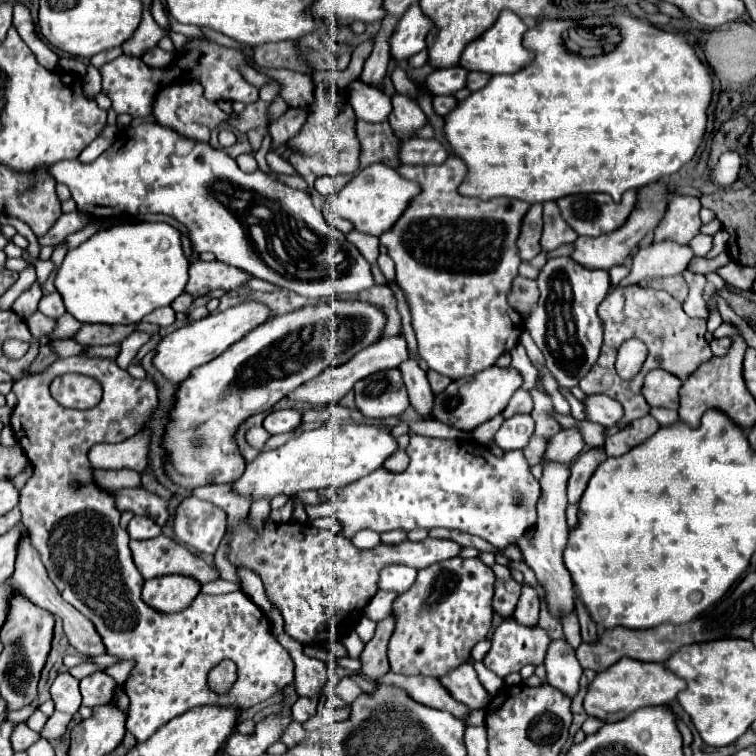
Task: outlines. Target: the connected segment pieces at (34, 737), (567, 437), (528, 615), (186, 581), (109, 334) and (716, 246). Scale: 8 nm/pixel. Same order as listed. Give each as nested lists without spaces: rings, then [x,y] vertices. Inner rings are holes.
[[[25,722],[16,723],[15,728],[11,734],[11,746],[13,746],[13,752],[21,752],[21,750],[27,750],[33,742],[39,740],[39,734],[29,730],[25,726]]]
[[[573,426],[573,428],[557,432],[555,436],[551,436],[547,440],[547,450],[545,450],[543,458],[553,460],[553,462],[569,464],[569,462],[575,462],[575,458],[579,456],[579,452],[583,448],[585,448],[583,436],[581,436],[579,428]]]
[[[523,584],[513,616],[523,626],[535,626],[537,624],[537,620],[539,620],[539,596],[537,596],[537,590],[533,586]]]
[[[167,574],[153,580],[147,580],[143,586],[143,600],[161,612],[185,610],[193,598],[199,594],[201,584],[195,578],[183,574]]]
[[[83,324],[73,340],[81,346],[99,346],[99,344],[121,344],[135,326],[95,326]]]
[[[720,230],[713,236],[713,248],[707,254],[706,258],[714,258],[719,255],[721,252],[726,251],[727,242],[730,236],[729,233],[725,230]]]

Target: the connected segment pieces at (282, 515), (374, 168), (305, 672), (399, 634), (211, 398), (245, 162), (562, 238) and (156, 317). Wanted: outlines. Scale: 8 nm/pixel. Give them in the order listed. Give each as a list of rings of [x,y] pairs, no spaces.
[[[287,502],[283,508],[271,512],[271,520],[275,520],[275,522],[289,522],[291,514],[293,514],[293,508],[295,508],[295,502]]]
[[[371,164],[357,172],[335,196],[335,212],[349,220],[355,230],[371,234],[371,236],[381,236],[387,232],[395,220],[403,214],[403,210],[409,206],[411,198],[419,194],[419,186],[411,180],[401,178],[393,168],[385,164]]]
[[[273,608],[269,614],[269,620],[273,622],[273,630],[277,634],[277,640],[289,650],[293,662],[295,662],[295,688],[299,696],[319,696],[321,688],[327,680],[327,666],[321,660],[311,660],[309,656],[303,654],[303,646],[289,638],[283,632],[283,620],[279,616],[279,610]]]
[[[451,558],[443,560],[437,564],[431,564],[423,570],[419,570],[419,576],[415,584],[401,594],[395,604],[393,612],[397,616],[397,626],[395,632],[389,640],[389,664],[391,670],[397,674],[405,676],[443,676],[447,670],[467,662],[471,648],[487,636],[491,630],[491,618],[493,618],[493,608],[491,608],[491,598],[493,598],[493,584],[495,584],[495,574],[489,566],[485,566],[479,558]]]
[[[331,300],[329,304],[321,302],[317,306],[305,306],[295,312],[269,318],[265,324],[257,326],[247,336],[243,336],[243,340],[235,342],[221,356],[199,366],[191,374],[191,378],[181,382],[175,408],[171,410],[171,422],[163,438],[163,446],[169,454],[167,458],[169,478],[183,488],[197,488],[205,484],[225,484],[225,482],[235,482],[237,478],[241,478],[245,470],[245,462],[233,440],[237,426],[253,414],[271,410],[291,390],[319,376],[323,370],[349,362],[359,350],[367,348],[369,344],[381,338],[385,324],[387,324],[387,318],[383,310],[369,302],[361,302],[361,300]]]
[[[239,154],[235,160],[243,172],[255,172],[257,170],[257,160],[253,154]]]
[[[555,202],[543,204],[543,236],[541,236],[541,248],[545,252],[555,250],[561,244],[575,242],[577,234],[575,230],[561,218],[561,212]]]
[[[159,308],[159,310],[155,310],[155,312],[151,312],[151,316],[147,316],[145,318],[149,324],[155,324],[155,326],[159,326],[159,328],[167,328],[167,326],[171,326],[173,322],[175,322],[175,312],[173,312],[173,308]]]

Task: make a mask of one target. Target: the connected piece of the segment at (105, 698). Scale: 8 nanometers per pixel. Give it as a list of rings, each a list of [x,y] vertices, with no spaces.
[[[95,672],[87,678],[81,680],[81,696],[83,696],[83,706],[103,706],[109,704],[115,696],[115,680],[107,676],[105,672]]]

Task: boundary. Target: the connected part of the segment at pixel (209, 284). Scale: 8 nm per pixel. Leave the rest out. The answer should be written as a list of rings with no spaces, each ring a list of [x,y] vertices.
[[[195,260],[189,266],[189,282],[185,286],[185,292],[191,298],[199,298],[205,296],[211,290],[223,288],[223,290],[237,290],[241,286],[245,286],[245,282],[251,276],[247,276],[247,272],[237,270],[229,264],[223,264],[219,260],[215,262],[203,262],[203,260]]]

